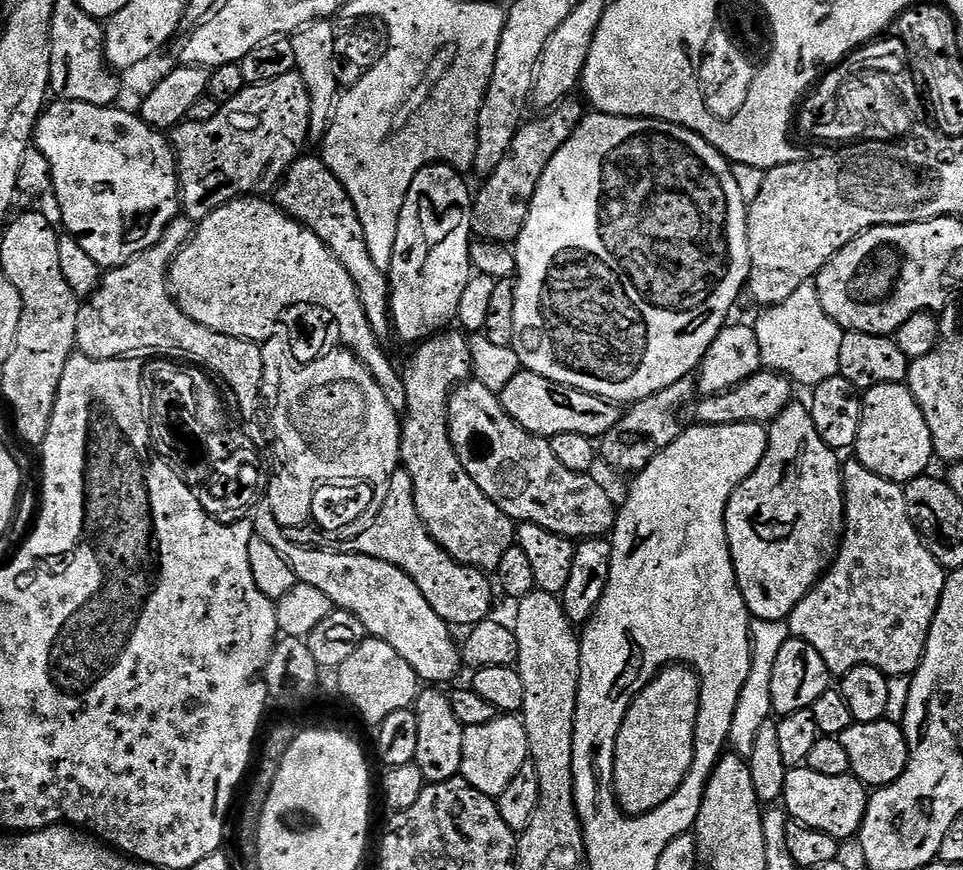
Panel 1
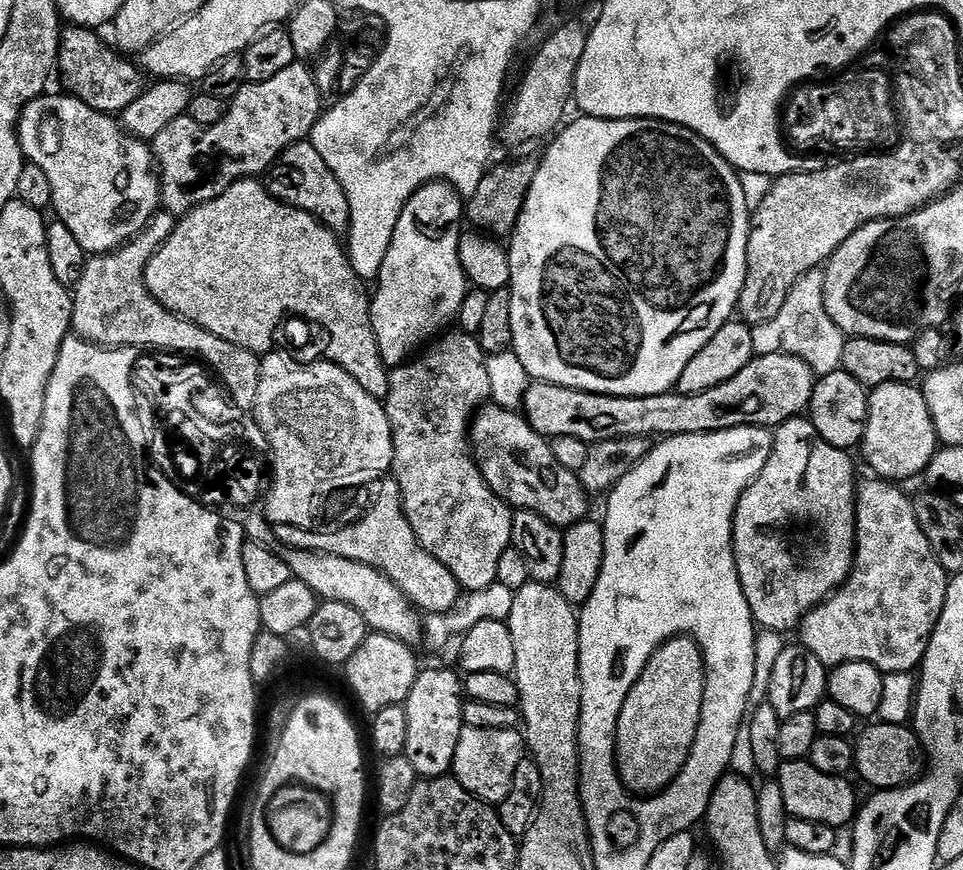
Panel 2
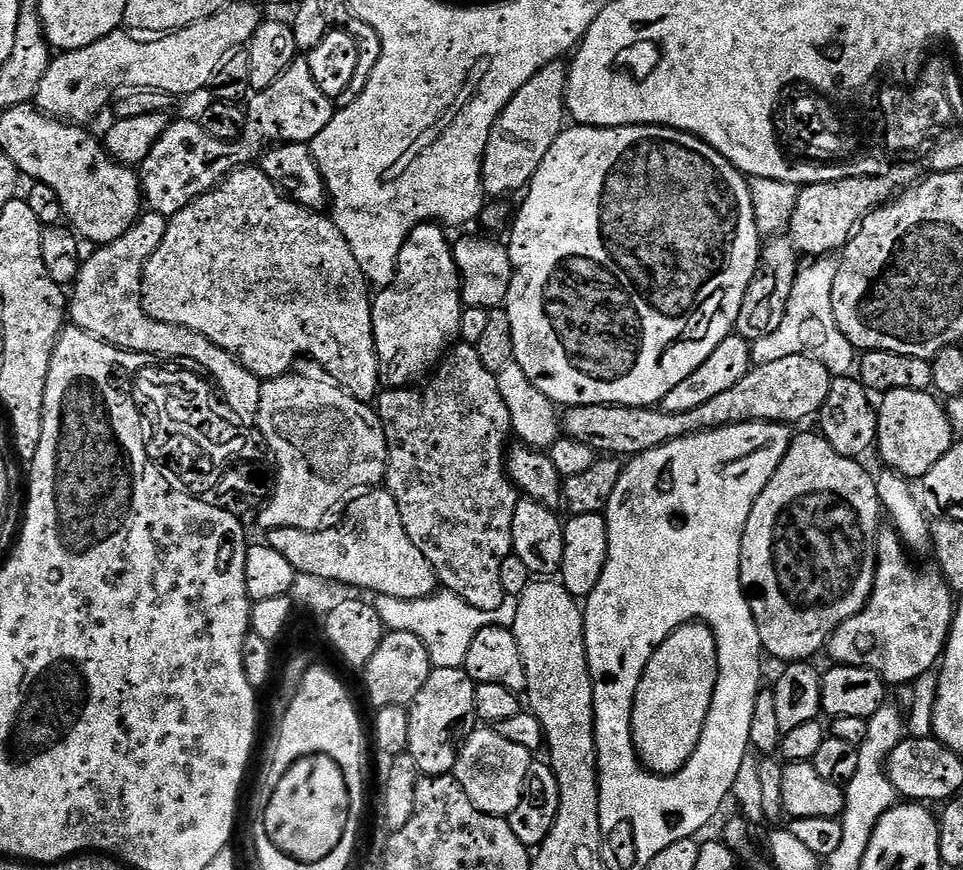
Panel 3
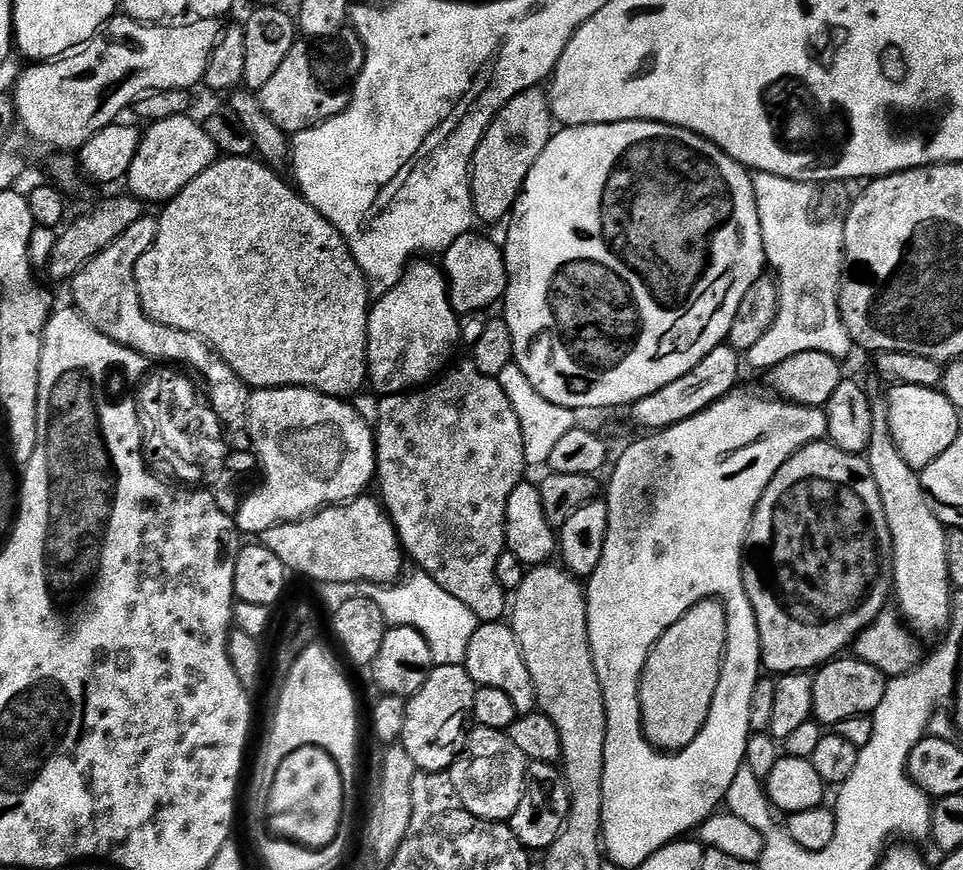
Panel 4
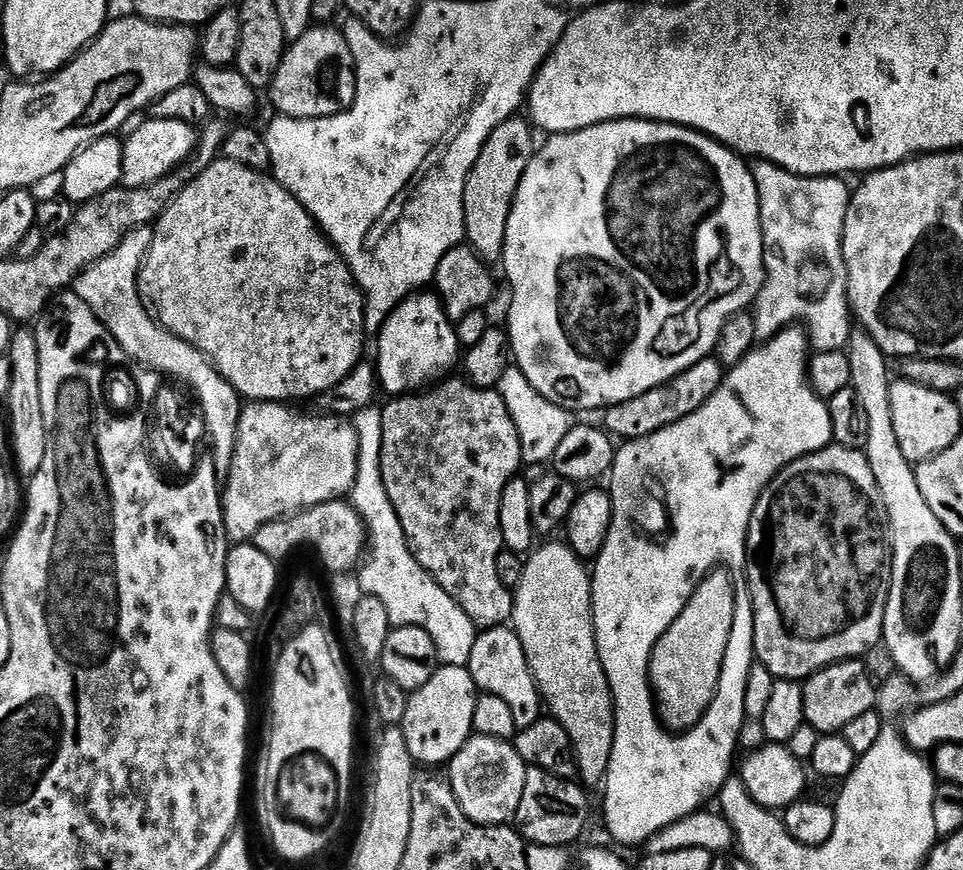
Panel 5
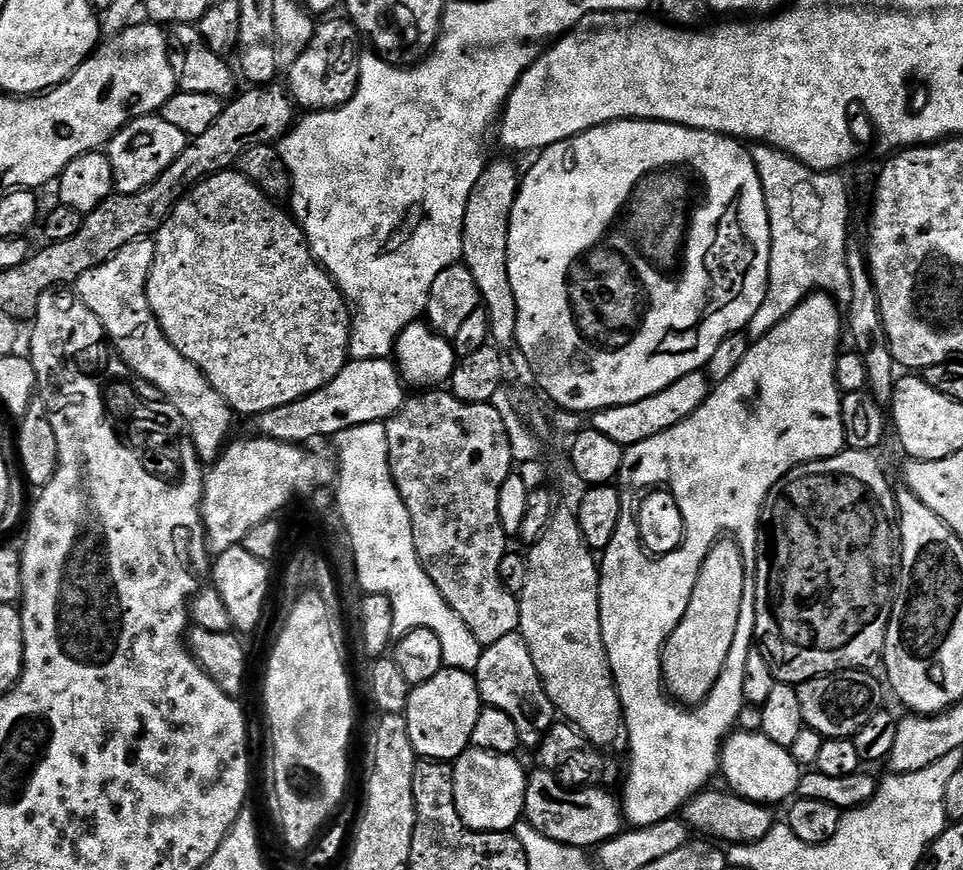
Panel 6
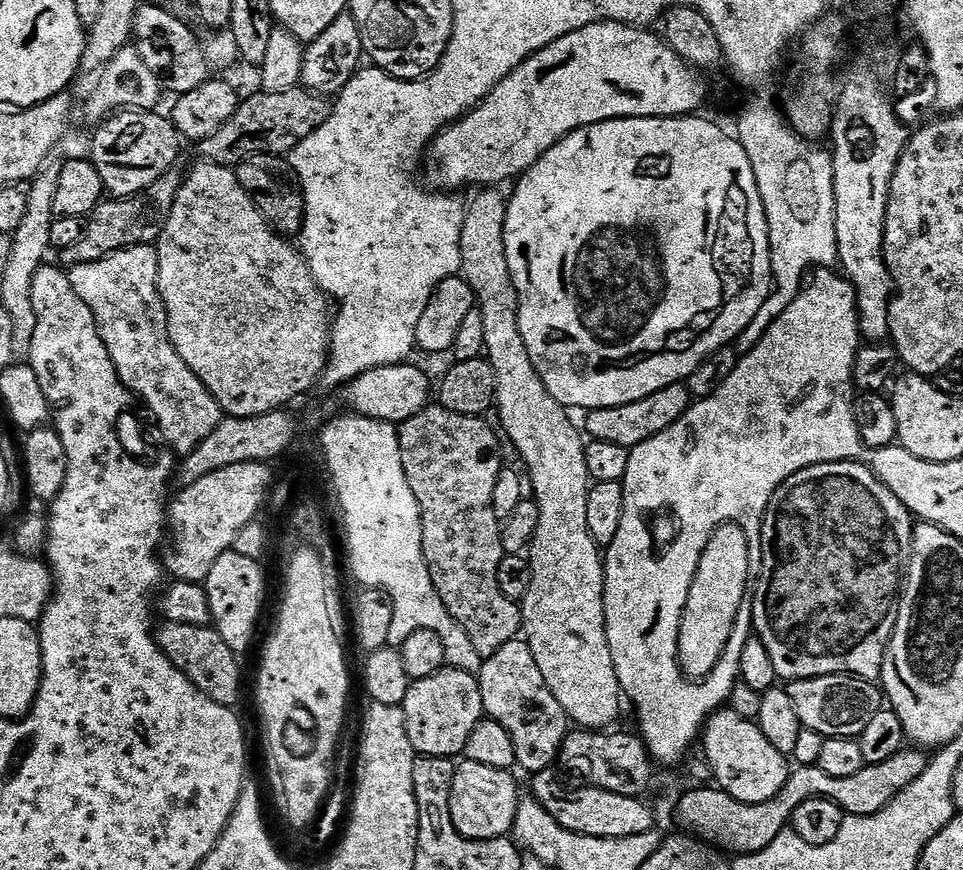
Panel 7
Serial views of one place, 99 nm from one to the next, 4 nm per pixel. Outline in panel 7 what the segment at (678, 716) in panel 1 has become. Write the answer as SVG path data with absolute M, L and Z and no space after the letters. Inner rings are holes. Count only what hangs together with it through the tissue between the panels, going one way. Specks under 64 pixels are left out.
M725 522L712 532L704 547L702 558L699 559L698 570L695 572L694 582L688 591L687 604L682 614L680 633L678 634L678 650L676 655L680 668L689 678L703 678L709 676L714 666L719 662L721 654L726 650L726 642L730 642L730 634L734 630L734 622L738 618L738 610L746 599L746 586L750 584L750 544L745 532L734 522Z

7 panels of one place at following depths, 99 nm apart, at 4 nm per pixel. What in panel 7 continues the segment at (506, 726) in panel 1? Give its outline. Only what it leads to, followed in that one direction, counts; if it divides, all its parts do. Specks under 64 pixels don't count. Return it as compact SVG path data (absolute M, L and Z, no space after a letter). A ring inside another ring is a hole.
M461 759L456 766L454 782L450 790L450 818L458 830L468 840L498 840L512 832L512 823L516 820L516 807L520 804L522 793L516 789L516 780L511 771L482 766L482 762Z

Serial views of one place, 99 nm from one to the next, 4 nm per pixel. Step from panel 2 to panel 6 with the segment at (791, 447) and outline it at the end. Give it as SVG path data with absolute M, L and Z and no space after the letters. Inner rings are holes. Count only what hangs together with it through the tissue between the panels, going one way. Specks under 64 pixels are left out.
M845 450L845 451L842 451L842 452L839 452L839 453L838 453L838 454L837 454L837 456L831 456L831 457L830 457L830 458L826 458L826 459L825 459L825 460L815 460L815 461L814 461L814 462L810 462L810 463L809 463L809 464L799 464L799 466L798 466L798 467L797 467L797 468L795 468L795 469L794 469L794 470L790 470L790 471L789 471L789 472L788 472L788 473L786 473L786 475L784 475L784 476L783 476L783 477L782 477L782 479L781 479L781 480L780 480L780 481L778 481L778 482L777 482L777 484L776 484L776 485L775 485L775 486L774 486L774 487L773 487L773 488L772 488L772 489L771 489L771 490L770 490L770 494L769 494L769 495L768 495L768 497L766 497L766 498L765 498L765 500L764 500L764 508L763 508L763 509L762 509L762 510L761 510L761 512L760 512L760 542L759 542L759 545L758 545L758 547L757 547L757 549L756 549L756 558L755 558L755 561L754 561L754 563L755 563L755 566L756 566L756 639L755 639L755 643L756 643L756 644L757 644L757 645L758 645L758 647L759 647L759 650L760 650L760 653L762 653L762 655L764 655L764 657L765 657L765 658L766 658L766 662L770 662L770 670L771 670L771 671L772 671L772 673L773 673L773 674L774 674L774 678L775 678L775 679L776 679L776 680L777 680L777 681L778 681L778 682L779 682L779 683L782 683L782 684L790 684L790 685L793 685L793 686L799 686L799 685L802 685L802 684L804 684L804 683L805 683L805 682L806 682L806 681L808 681L808 680L813 680L813 679L815 679L815 678L816 678L816 677L818 677L818 676L827 676L827 677L828 677L828 676L829 676L829 675L831 675L831 674L832 674L832 673L833 673L833 672L846 672L846 671L849 671L849 670L868 670L868 669L871 669L871 668L872 668L872 667L873 667L873 666L872 666L872 665L871 665L871 664L876 664L876 665L879 665L879 664L880 664L880 663L881 663L881 660L882 660L882 657L883 657L883 655L884 655L884 643L885 643L885 642L886 642L886 630L887 630L887 629L888 629L888 619L890 619L890 617L891 617L891 616L892 616L892 602L893 602L893 599L894 599L894 581L895 581L895 580L896 580L896 579L897 579L897 576L898 576L898 568L897 568L897 564L898 564L898 561L899 561L899 558L900 558L900 518L899 518L899 515L898 515L898 513L897 513L897 511L896 511L896 492L895 492L895 491L894 491L894 488L891 488L891 486L890 486L890 485L888 485L888 480L887 480L887 478L886 478L886 477L884 477L884 472L883 472L883 470L882 470L882 469L880 469L880 464L879 464L879 462L878 462L878 461L876 461L876 460L875 460L875 458L874 458L874 457L875 457L875 455L873 455L873 453L872 453L872 452L854 452L854 451L851 451L851 450Z

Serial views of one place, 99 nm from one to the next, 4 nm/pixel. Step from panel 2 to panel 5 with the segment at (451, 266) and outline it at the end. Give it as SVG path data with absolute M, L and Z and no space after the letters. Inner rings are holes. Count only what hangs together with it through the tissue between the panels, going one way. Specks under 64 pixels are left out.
M413 294L398 305L388 315L388 320L380 327L376 340L376 360L374 367L378 384L395 398L405 394L415 394L429 386L435 386L449 375L452 367L462 360L460 339L456 324L444 310L439 295L424 296Z

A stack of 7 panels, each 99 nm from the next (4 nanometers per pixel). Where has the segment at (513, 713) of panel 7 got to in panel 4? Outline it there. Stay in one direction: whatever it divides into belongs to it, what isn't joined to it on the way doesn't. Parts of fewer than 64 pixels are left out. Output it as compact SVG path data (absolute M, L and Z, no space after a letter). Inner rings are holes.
M477 623L463 666L477 686L506 693L510 702L514 702L517 713L537 711L534 682L530 678L530 670L526 670L526 658L522 658L518 638L507 623Z

